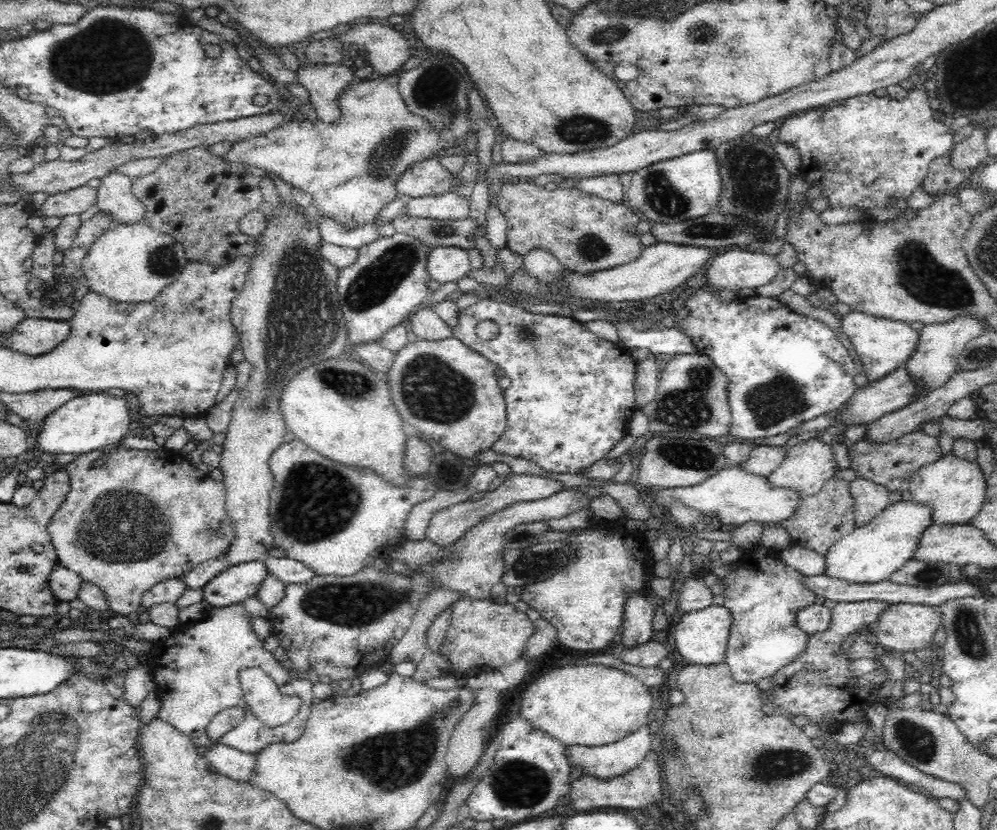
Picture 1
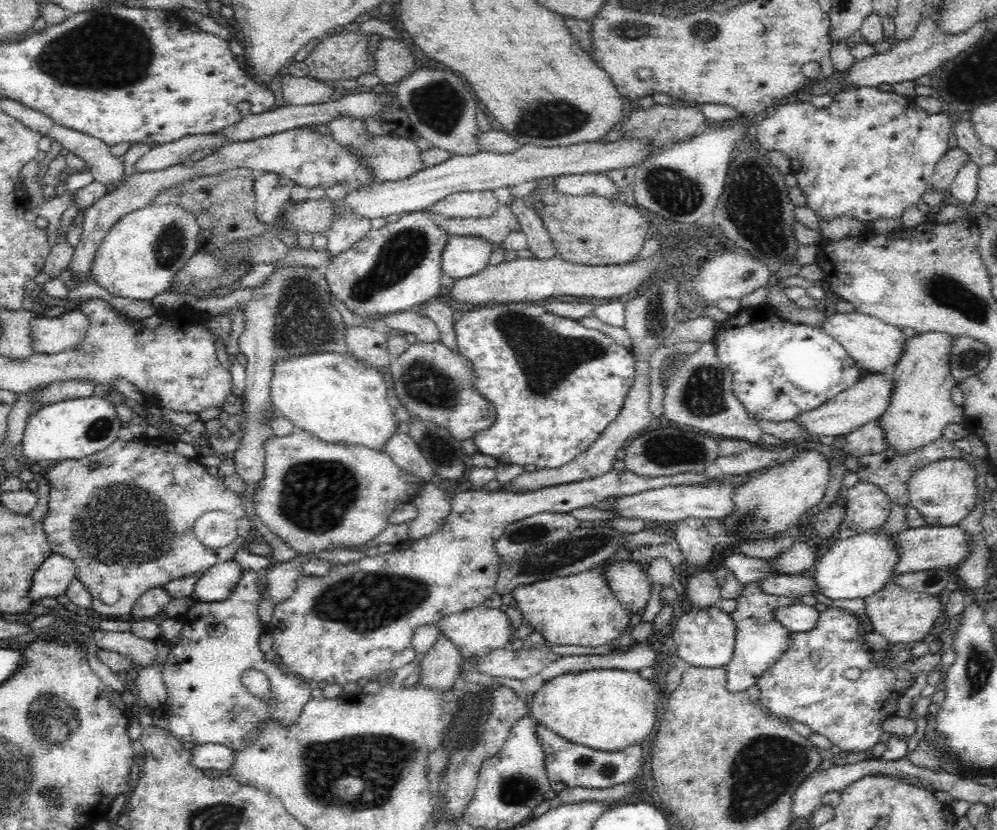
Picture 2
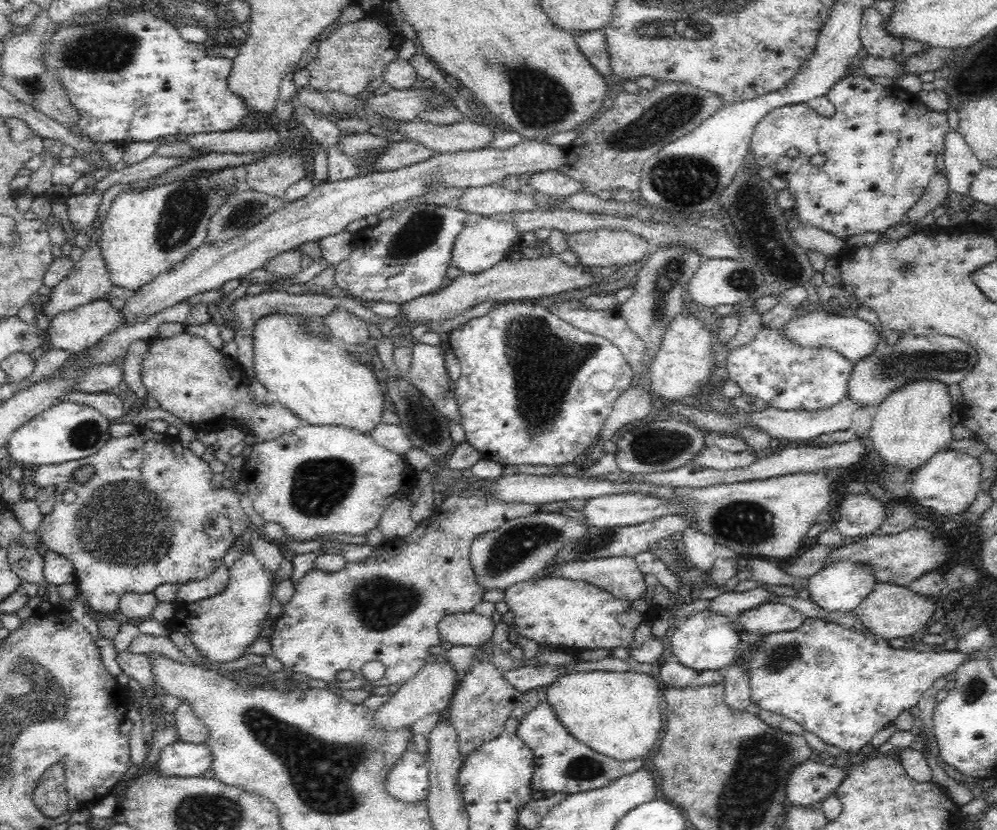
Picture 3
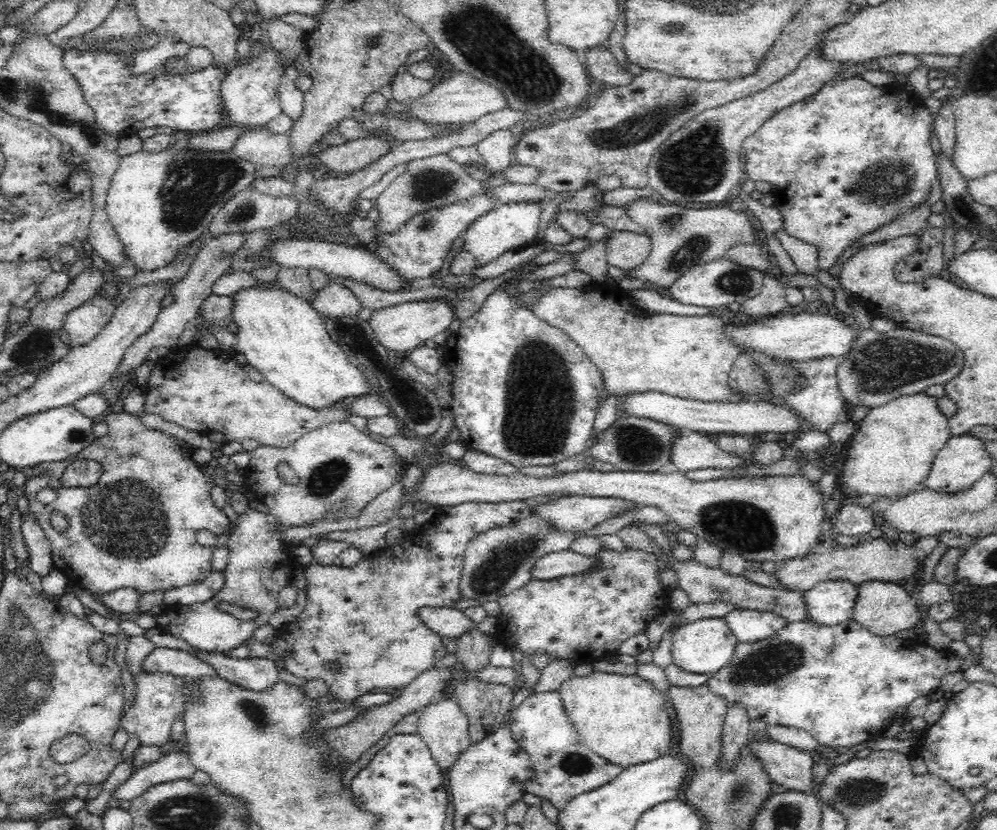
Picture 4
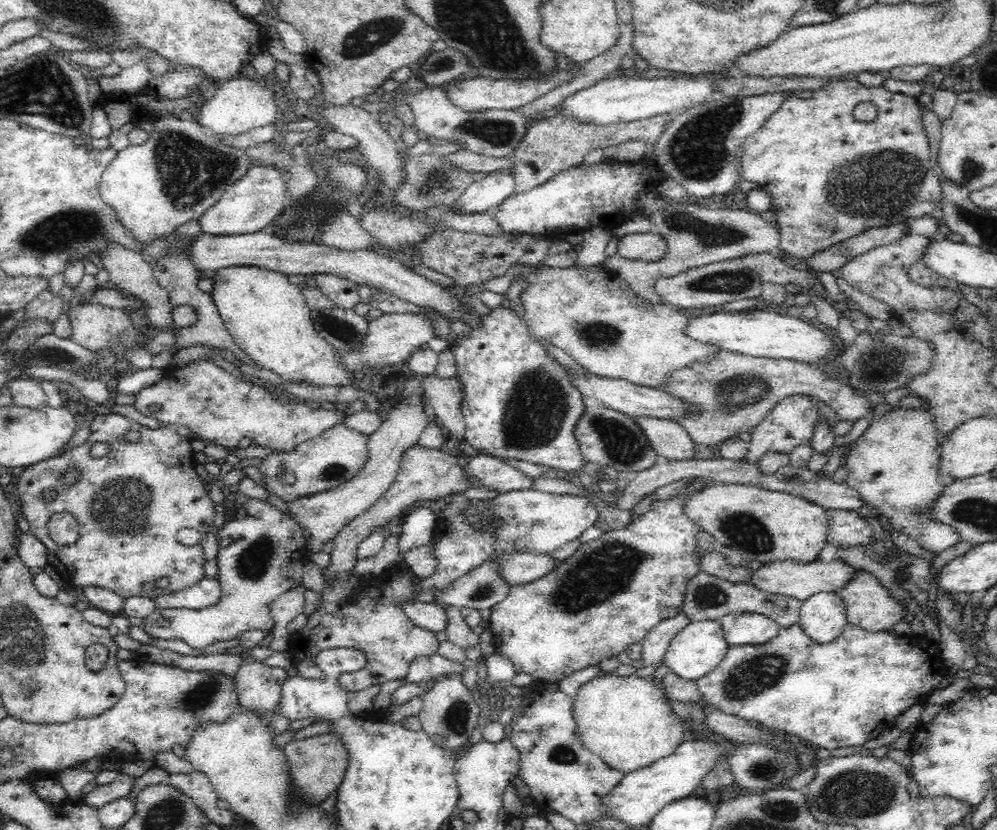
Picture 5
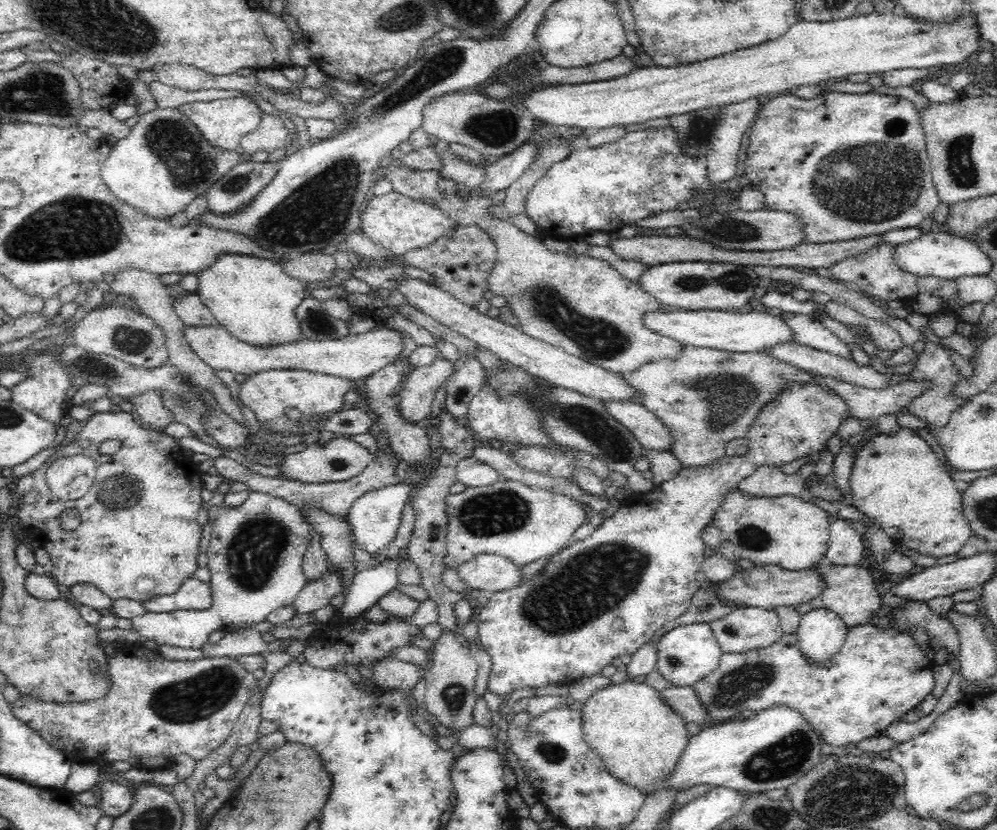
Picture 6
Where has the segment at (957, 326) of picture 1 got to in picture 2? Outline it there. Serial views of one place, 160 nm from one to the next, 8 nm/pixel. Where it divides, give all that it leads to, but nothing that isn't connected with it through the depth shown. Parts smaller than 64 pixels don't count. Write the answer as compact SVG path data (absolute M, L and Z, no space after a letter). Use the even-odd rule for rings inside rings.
M934 331L916 335L905 342L903 353L893 368L890 402L876 420L884 431L888 449L901 455L909 455L942 437L945 426L963 422L963 407L950 399L950 390L956 383L948 367L952 337L954 336Z

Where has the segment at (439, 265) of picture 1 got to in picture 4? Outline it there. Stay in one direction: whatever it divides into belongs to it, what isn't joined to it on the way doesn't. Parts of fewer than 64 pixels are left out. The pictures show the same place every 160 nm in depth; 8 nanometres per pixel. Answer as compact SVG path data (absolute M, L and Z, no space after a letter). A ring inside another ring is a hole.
M526 200L526 202L508 202L497 204L494 208L466 228L463 247L475 258L478 266L484 266L490 260L496 260L500 254L510 250L516 251L535 243L540 226L542 202Z

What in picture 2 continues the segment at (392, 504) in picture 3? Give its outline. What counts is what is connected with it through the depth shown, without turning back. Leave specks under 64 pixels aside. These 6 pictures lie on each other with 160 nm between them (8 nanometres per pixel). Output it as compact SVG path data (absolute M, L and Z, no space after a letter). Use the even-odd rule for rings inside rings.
M430 481L425 482L412 502L418 514L409 522L408 539L428 537L448 517L449 495Z

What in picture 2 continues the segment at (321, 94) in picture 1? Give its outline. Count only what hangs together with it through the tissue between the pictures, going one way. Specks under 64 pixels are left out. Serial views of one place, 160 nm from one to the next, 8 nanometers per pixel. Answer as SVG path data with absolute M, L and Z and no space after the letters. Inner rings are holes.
M352 116L336 118L336 120L328 122L327 127L338 145L350 149L352 153L356 153L356 157L368 167L374 183L400 181L422 171L422 168L424 168L422 159L420 159L420 149L410 139L386 136L385 134L373 136L373 134L367 132L362 120Z

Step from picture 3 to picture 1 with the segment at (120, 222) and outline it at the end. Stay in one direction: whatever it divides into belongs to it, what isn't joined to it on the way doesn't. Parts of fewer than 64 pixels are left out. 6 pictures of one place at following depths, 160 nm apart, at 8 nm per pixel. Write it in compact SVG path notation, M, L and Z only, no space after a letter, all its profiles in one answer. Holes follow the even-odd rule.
M144 220L138 222L118 223L114 228L103 232L91 244L90 250L84 257L81 271L87 278L90 290L103 294L118 303L149 303L154 300L168 286L174 282L184 267L190 261L186 258L185 246L174 240L173 234L158 232Z

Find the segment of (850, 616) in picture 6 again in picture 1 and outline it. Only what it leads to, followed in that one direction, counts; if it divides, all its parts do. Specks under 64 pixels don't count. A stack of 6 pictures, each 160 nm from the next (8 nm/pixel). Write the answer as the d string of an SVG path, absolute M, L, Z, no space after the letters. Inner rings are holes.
M910 603L886 604L886 608L880 612L875 623L878 624L876 639L880 646L885 650L894 650L894 653L902 654L928 647L941 624L941 615L935 606Z

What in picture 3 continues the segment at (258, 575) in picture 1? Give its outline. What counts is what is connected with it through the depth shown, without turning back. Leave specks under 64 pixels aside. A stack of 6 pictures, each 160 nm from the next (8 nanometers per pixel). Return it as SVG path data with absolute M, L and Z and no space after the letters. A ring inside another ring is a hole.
M221 565L214 570L209 577L200 581L188 582L180 585L177 591L175 603L177 604L193 604L200 602L216 594L222 593L229 582L229 568Z

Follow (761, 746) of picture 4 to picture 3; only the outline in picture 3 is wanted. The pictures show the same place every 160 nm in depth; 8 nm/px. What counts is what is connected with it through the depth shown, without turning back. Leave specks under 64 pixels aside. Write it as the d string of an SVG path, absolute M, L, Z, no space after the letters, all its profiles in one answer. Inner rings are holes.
M806 758L804 762L796 764L790 772L788 772L788 780L786 780L786 799L788 804L798 805L802 807L816 806L822 799L826 799L834 794L834 790L840 786L840 782L844 780L847 769L836 768L833 765L824 765Z

